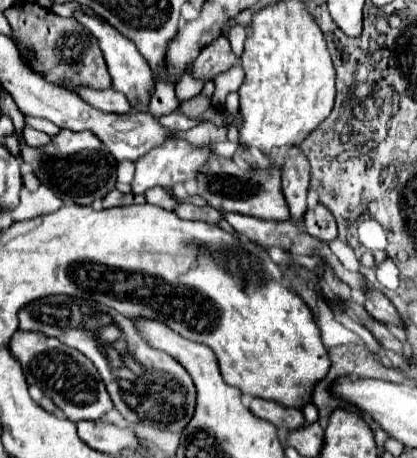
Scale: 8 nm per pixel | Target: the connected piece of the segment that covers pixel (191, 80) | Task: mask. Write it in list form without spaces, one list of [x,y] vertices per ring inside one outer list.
[[[191,65],[187,67],[187,73],[183,73],[183,77],[177,83],[177,99],[189,99],[193,95],[197,95],[203,89],[205,81],[195,81],[195,77],[191,77]]]

